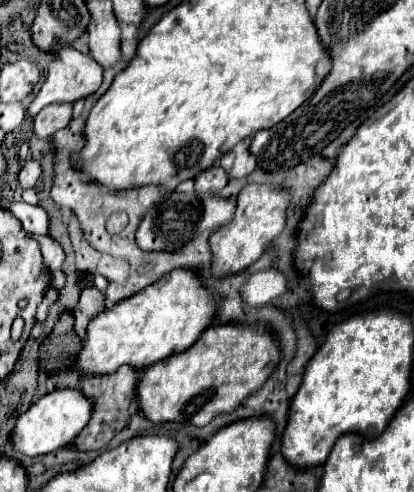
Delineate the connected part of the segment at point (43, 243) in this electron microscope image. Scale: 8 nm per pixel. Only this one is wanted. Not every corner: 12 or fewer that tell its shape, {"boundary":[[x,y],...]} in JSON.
{"boundary":[[36,235],[42,259],[50,269],[60,269],[64,251],[50,235]]}

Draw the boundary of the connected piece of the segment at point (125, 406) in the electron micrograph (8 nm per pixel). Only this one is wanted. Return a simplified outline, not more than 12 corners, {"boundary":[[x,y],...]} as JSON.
{"boundary":[[136,369],[88,375],[92,417],[72,449],[102,449],[128,421]]}

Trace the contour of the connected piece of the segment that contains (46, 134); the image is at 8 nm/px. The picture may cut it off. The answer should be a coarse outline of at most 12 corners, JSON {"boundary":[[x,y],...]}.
{"boundary":[[72,103],[48,105],[36,115],[34,133],[50,139],[72,119]]}

